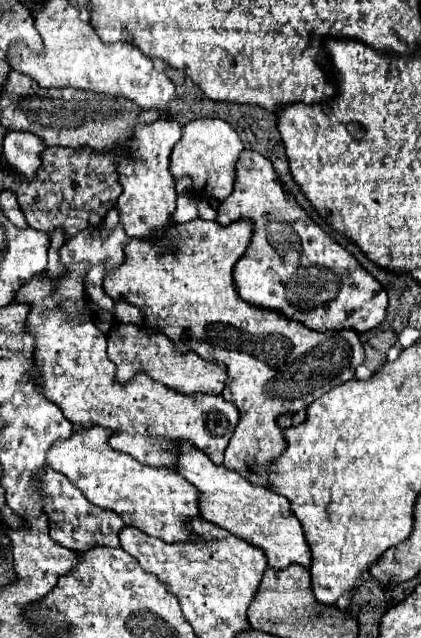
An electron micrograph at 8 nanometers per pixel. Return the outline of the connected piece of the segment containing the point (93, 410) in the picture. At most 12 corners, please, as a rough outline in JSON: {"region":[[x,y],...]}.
{"region":[[87,263],[19,289],[35,375],[77,427],[175,469],[189,441],[221,465],[239,423],[221,395],[145,373],[115,383],[83,297]]}

